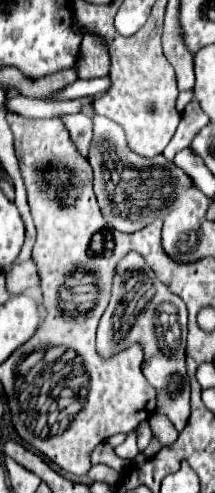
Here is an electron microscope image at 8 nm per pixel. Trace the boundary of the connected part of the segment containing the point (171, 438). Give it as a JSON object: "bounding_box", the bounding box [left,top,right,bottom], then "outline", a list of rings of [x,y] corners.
{"bounding_box":[149,413,179,447],"outline":[[[155,413],[149,417],[149,427],[153,431],[153,437],[161,443],[161,447],[167,447],[167,445],[173,445],[175,443],[175,437],[179,435],[177,429],[173,427],[173,423],[167,419],[167,415],[163,413]]]}

